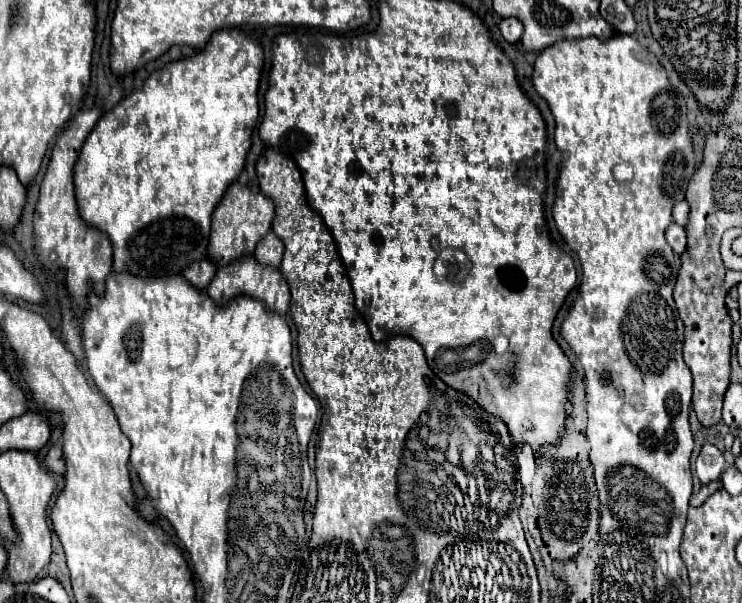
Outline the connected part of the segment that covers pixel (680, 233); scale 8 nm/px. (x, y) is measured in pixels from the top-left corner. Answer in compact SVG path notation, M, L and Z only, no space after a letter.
M672 222L672 224L668 226L668 230L666 230L666 240L668 240L668 244L672 246L672 250L674 250L676 254L682 254L682 252L686 250L686 232L684 232L684 228L682 228L680 224Z

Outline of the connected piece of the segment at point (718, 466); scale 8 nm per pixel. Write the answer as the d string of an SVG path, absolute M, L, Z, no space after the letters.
M704 444L698 460L696 460L696 474L702 484L710 484L718 480L724 472L724 455L716 446Z

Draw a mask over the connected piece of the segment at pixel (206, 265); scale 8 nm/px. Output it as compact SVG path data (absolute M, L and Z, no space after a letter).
M202 260L198 264L192 264L190 268L186 268L184 272L184 278L196 286L198 290L206 290L206 286L212 282L214 278L214 272L216 272L216 266L210 262L210 260Z

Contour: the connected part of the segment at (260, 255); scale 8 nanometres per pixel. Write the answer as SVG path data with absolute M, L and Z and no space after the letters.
M268 232L266 238L258 244L258 250L254 252L254 258L264 266L278 268L280 262L282 262L282 252L284 252L284 244L280 242L280 238L276 238L274 232Z

